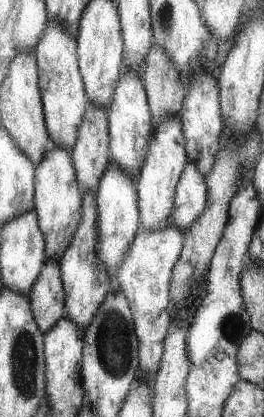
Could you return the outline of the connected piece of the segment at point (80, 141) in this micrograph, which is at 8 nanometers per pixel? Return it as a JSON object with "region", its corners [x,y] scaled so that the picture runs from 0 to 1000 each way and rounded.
{"region":[[[333,249],[295,307],[288,345],[265,362],[295,456],[367,463],[379,429],[417,388],[409,276],[394,259]]]}

